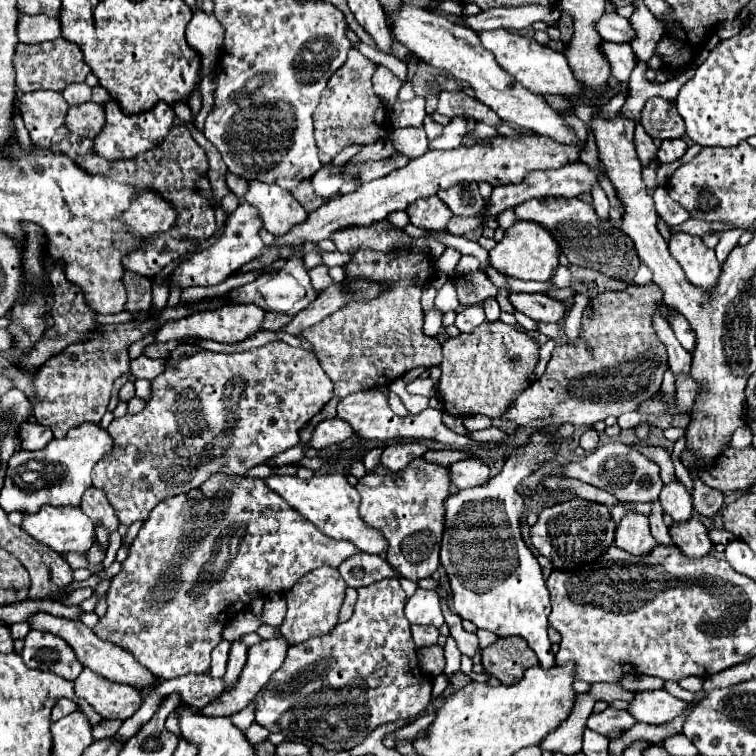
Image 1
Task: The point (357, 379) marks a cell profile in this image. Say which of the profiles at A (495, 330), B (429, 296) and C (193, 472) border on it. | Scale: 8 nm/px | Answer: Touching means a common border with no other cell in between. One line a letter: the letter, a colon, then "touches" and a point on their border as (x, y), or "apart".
A: touches (442, 354)
B: touches (420, 300)
C: touches (325, 373)

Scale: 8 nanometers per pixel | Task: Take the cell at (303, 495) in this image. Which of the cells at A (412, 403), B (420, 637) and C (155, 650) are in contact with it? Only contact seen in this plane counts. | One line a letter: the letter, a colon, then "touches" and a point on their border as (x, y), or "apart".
A: apart
B: apart
C: touches (309, 519)

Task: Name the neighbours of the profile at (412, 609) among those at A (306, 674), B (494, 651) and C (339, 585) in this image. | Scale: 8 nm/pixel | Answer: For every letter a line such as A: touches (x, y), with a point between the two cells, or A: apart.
A: touches (405, 614)
B: apart
C: apart

